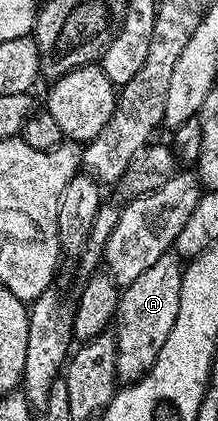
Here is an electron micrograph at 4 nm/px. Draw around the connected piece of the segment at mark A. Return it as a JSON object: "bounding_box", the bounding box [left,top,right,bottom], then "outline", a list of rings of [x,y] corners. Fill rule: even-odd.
{"bounding_box":[115,249,182,384],"outline":[[[170,249],[120,292],[115,318],[118,384],[137,383],[151,369],[155,357],[159,357],[159,349],[163,349],[163,341],[167,341],[175,316],[179,314],[182,270],[182,256]]]}

